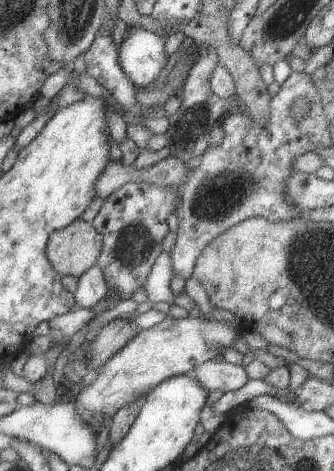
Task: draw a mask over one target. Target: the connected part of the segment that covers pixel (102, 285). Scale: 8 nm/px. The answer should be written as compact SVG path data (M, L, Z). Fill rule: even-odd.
M97 265L86 269L77 279L77 286L73 297L75 304L85 309L91 309L106 295L106 281L101 268Z

